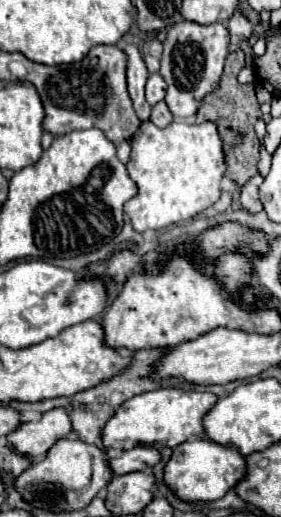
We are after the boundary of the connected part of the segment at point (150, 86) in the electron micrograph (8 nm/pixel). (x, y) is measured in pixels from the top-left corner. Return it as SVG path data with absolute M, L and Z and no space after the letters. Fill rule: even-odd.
M159 73L149 75L147 85L145 85L145 97L147 97L149 105L155 105L155 103L163 101L163 97L165 97L165 81L163 81L163 77Z

